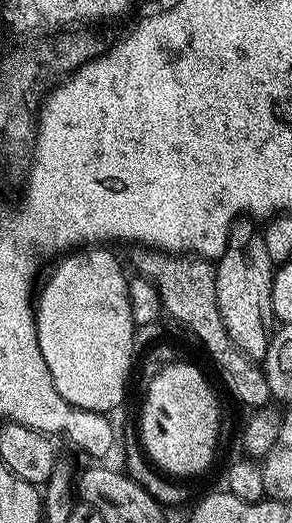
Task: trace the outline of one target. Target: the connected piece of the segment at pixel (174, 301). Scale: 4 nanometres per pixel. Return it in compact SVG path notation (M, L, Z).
M155 253L143 256L141 273L152 279L161 309L165 313L167 310L176 321L183 322L206 345L206 350L214 357L215 364L223 370L222 378L226 381L227 388L244 405L264 405L270 396L272 397L270 381L266 378L265 369L257 361L252 360L250 354L243 353L226 331L226 324L216 298L215 267L201 256L170 256L172 258L163 259L161 253Z

